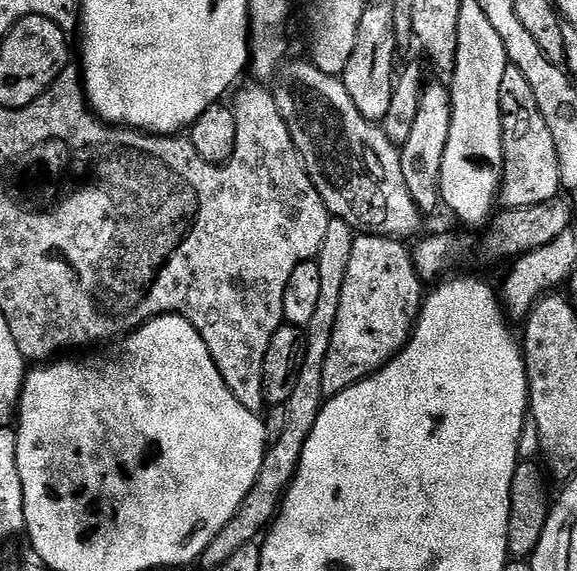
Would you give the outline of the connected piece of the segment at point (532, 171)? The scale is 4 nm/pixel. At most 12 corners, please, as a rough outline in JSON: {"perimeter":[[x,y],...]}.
{"perimeter":[[527,77],[499,85],[500,202],[530,207],[561,191],[555,140]]}

